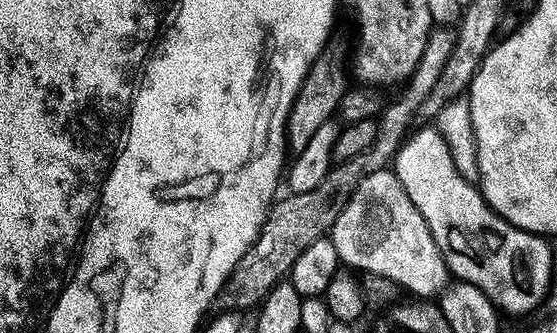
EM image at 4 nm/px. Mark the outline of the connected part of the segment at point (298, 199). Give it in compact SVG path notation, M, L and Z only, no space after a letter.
M439 25L431 30L425 41L425 53L421 53L421 61L417 61L417 69L406 81L402 88L404 91L379 112L377 137L373 137L372 147L365 149L365 153L357 153L357 157L349 157L345 163L335 163L315 188L305 192L287 193L284 199L279 197L272 202L259 238L247 250L245 257L237 261L233 273L219 292L217 303L222 310L243 313L246 307L258 308L276 283L290 272L301 249L330 232L359 180L369 171L386 171L394 164L395 155L412 126L411 118L420 114L425 97L431 95L433 85L437 85L437 77L441 77L441 69L445 69L445 61L449 61L449 53L453 53L455 36L456 32L447 25Z

